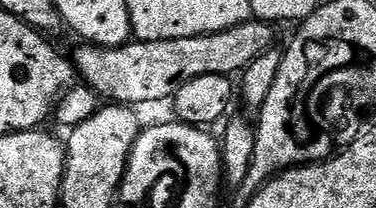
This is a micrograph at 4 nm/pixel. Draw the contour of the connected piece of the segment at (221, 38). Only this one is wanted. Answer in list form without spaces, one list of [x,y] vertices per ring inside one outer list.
[[[252,19],[232,29],[220,33],[210,33],[204,37],[186,37],[185,39],[169,39],[168,41],[136,41],[132,40],[126,45],[118,45],[116,49],[106,49],[104,45],[80,44],[80,49],[73,56],[75,72],[81,78],[82,84],[99,94],[100,98],[111,103],[118,103],[128,107],[151,105],[154,101],[170,102],[175,93],[189,79],[201,79],[201,75],[228,75],[238,74],[246,69],[253,59],[276,44],[276,31],[264,21]]]

